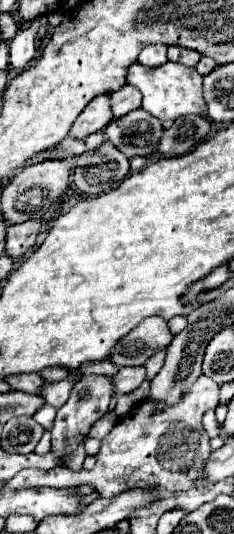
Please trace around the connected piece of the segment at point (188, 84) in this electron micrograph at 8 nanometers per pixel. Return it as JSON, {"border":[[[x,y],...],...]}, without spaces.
{"border":[[[135,63],[129,67],[127,81],[143,93],[143,109],[161,121],[177,119],[191,113],[199,113],[203,117],[207,115],[207,103],[203,99],[203,77],[191,67],[185,67],[181,63],[165,63],[161,67],[147,69]]]}

